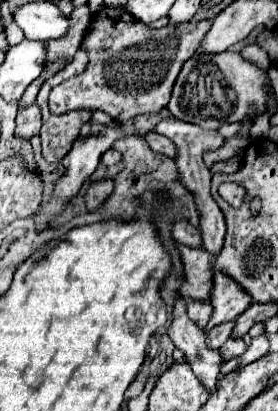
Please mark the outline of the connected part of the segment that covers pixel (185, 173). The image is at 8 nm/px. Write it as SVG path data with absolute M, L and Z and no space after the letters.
M173 117L163 119L157 127L153 127L153 131L159 133L159 135L169 137L177 145L177 151L179 151L179 155L177 155L177 177L185 185L185 189L193 193L195 203L205 205L207 199L209 199L209 169L205 167L201 155L205 151L213 151L213 149L221 147L225 143L225 137L219 131L205 131L205 129L201 129L197 125L191 125L191 123L173 119Z

